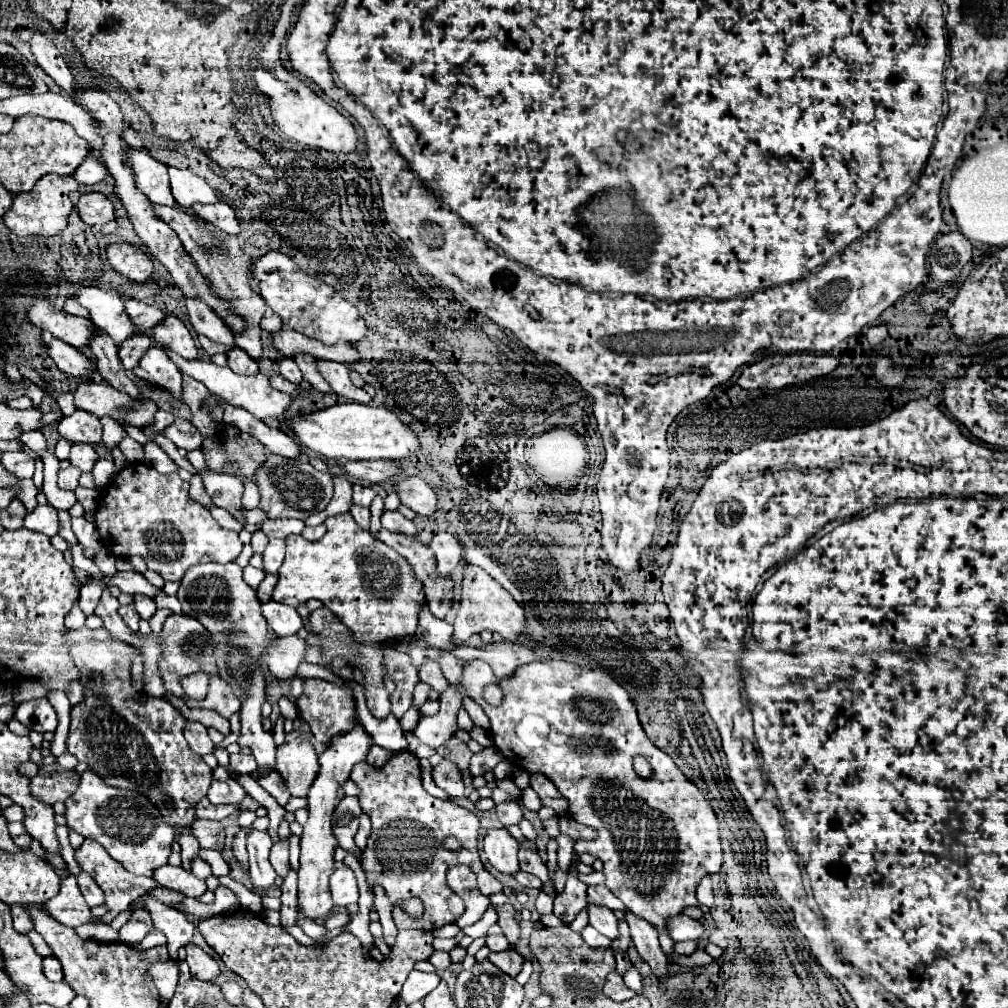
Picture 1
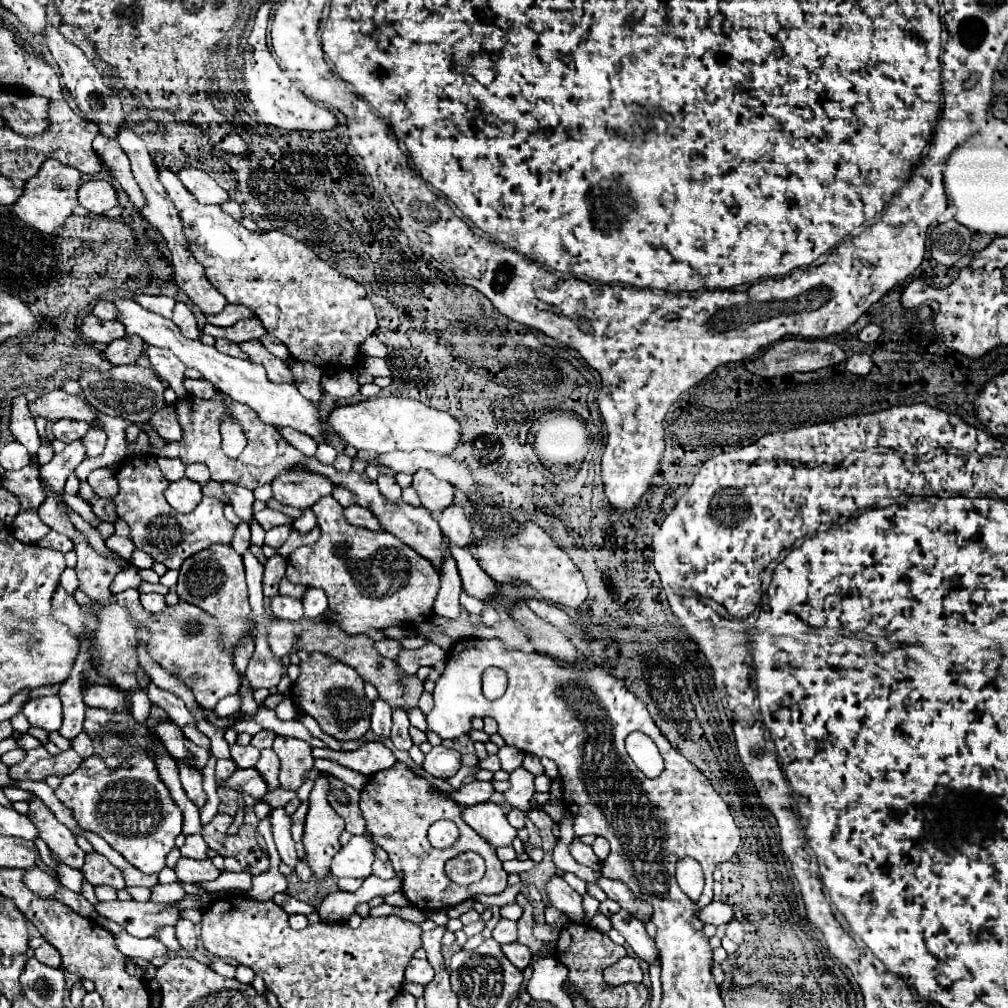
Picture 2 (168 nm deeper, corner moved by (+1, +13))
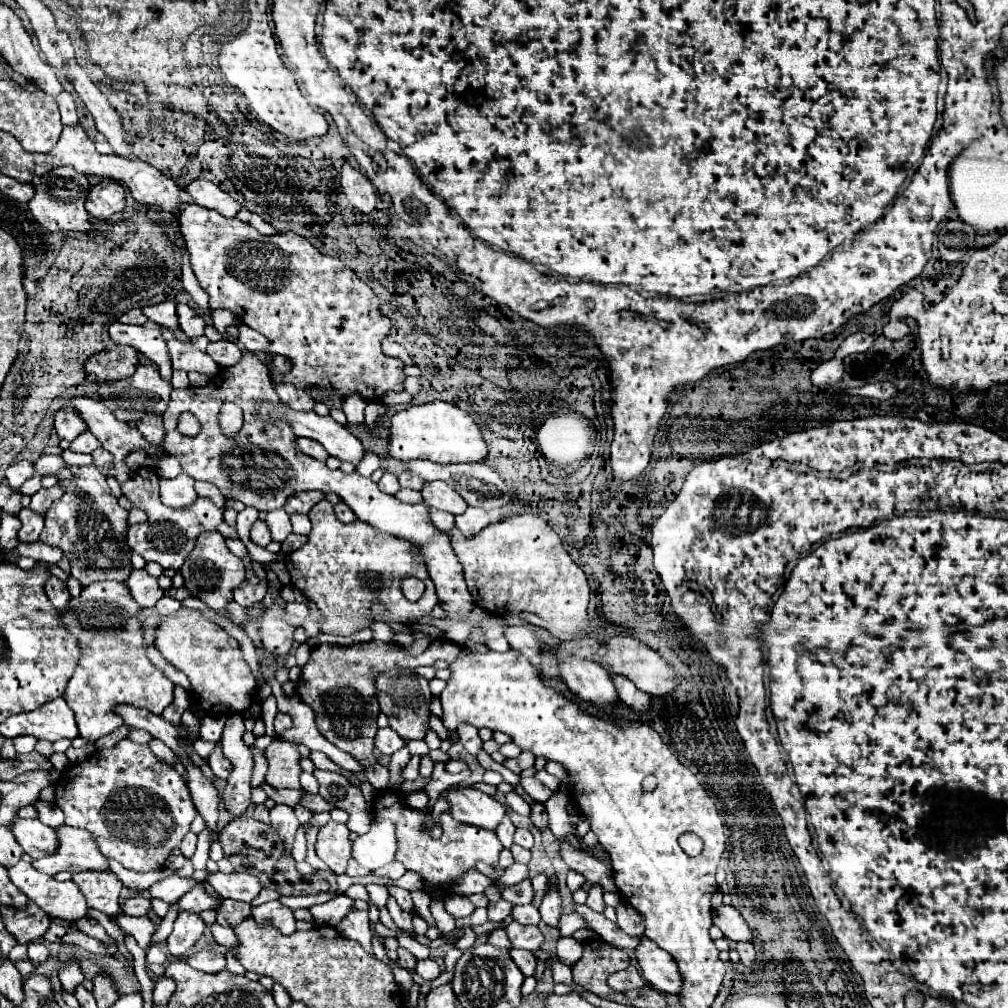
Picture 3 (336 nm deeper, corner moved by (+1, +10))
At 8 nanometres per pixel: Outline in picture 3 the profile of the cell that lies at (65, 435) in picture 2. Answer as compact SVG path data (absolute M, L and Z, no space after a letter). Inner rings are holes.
M57 411L57 415L55 415L55 431L57 431L59 439L73 441L85 429L87 429L85 421L81 417L77 417L75 413L71 413L71 411Z

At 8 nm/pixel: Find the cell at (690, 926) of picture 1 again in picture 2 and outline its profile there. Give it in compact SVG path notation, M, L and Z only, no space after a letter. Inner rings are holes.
M711 902L707 904L701 912L701 922L705 924L715 924L715 926L721 926L721 924L729 924L735 920L735 914L733 914L733 908L725 902Z

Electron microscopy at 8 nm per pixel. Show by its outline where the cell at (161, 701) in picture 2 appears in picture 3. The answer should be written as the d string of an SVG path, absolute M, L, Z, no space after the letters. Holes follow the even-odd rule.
M97 581L83 587L79 597L69 601L69 609L61 615L63 625L77 637L81 657L73 677L65 689L65 701L75 711L79 735L97 741L113 733L123 719L113 713L113 705L129 703L161 715L173 703L173 683L147 659L141 625L133 613L139 605L129 597L125 583Z

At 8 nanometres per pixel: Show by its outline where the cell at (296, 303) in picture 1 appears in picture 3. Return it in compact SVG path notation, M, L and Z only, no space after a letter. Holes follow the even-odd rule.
M185 203L177 215L177 221L185 247L191 253L193 273L199 285L209 293L209 307L231 309L241 323L257 329L271 341L271 347L267 349L269 353L291 359L291 373L271 373L271 377L275 375L277 381L289 381L301 389L307 385L323 387L329 393L323 401L329 407L339 409L341 399L351 393L359 393L363 399L379 399L387 391L403 389L403 363L399 359L385 357L381 351L381 341L391 327L389 319L379 311L381 301L343 261L319 253L305 237L297 233L263 235L249 223L235 217L223 217L221 213L201 205Z

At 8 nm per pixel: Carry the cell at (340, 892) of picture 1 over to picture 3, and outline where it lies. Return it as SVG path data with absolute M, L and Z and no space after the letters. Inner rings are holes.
M373 821L371 831L357 837L353 841L353 851L351 857L367 867L369 871L375 871L387 863L393 861L395 857L395 827L391 821Z

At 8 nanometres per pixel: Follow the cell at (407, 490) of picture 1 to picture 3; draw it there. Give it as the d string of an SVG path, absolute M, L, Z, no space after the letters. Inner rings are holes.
M441 481L425 483L425 487L421 489L421 495L423 495L425 505L439 509L439 511L461 515L461 511L467 509L467 503L461 499L461 495Z

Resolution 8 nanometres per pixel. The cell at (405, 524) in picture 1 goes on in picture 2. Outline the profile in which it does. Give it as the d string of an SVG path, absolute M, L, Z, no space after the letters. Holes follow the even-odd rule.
M381 474L377 478L377 484L379 484L379 490L383 496L389 496L389 500L399 500L401 498L401 488L399 484L395 482L393 476L387 476L387 474Z

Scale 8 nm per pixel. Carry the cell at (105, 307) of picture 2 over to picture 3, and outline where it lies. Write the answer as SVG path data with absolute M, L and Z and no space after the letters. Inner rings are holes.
M131 309L131 311L123 313L119 317L119 321L121 323L131 323L131 325L143 325L143 323L147 323L147 317L141 313L141 309Z

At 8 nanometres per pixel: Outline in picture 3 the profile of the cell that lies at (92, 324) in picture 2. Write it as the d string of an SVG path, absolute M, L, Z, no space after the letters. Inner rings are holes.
M111 323L109 329L109 339L117 345L131 345L139 353L147 355L159 369L161 377L165 381L171 381L171 363L169 363L169 353L165 339L161 335L159 327L143 327L143 325L125 325L125 323Z

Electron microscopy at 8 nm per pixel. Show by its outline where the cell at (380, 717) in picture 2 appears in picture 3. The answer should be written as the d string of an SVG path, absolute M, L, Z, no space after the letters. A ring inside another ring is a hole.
M385 727L385 729L379 729L377 735L375 735L375 747L381 751L381 753L387 753L387 755L393 755L397 749L401 749L405 745L405 741L397 735L397 731L393 731L391 727Z

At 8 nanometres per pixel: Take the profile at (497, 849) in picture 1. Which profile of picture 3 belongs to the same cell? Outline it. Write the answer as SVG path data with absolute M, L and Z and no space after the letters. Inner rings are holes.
M457 787L445 793L445 797L449 801L449 813L461 823L495 831L505 817L505 807L497 799L473 787Z

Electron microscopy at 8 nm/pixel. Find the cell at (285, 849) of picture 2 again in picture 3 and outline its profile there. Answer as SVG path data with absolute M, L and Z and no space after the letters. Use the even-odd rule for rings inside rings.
M275 805L269 813L271 813L271 827L275 827L277 835L281 835L283 845L285 845L285 855L289 855L295 841L295 833L301 823L297 821L289 805Z

